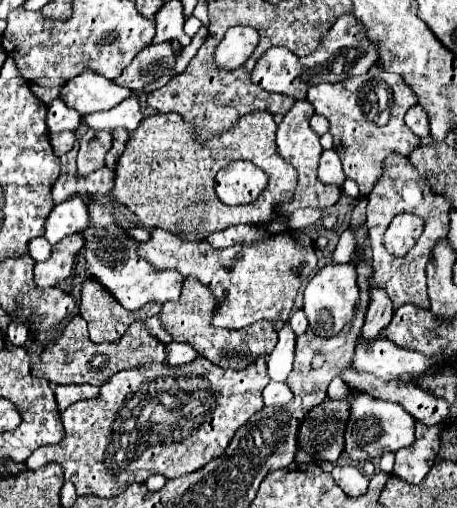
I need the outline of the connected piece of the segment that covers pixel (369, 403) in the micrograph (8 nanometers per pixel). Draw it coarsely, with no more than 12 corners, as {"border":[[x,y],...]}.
{"border":[[340,376],[328,396],[350,398],[344,452],[370,460],[414,442],[396,402],[354,394]]}

